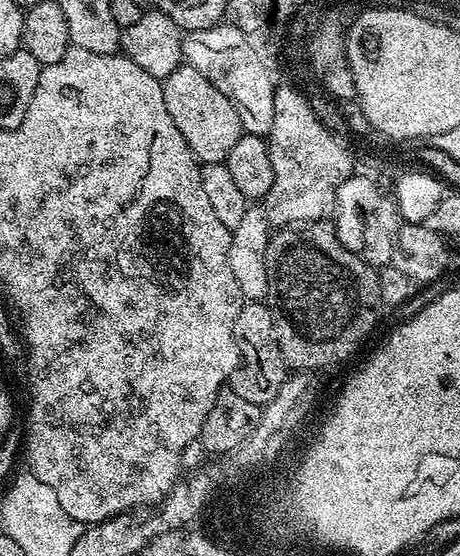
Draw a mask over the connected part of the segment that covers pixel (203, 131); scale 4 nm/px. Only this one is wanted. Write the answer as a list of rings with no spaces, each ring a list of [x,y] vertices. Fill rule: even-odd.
[[[188,66],[176,68],[163,81],[167,114],[171,114],[171,122],[179,126],[179,134],[187,142],[201,164],[219,164],[231,154],[231,146],[243,134],[239,114],[235,106],[215,86]]]

